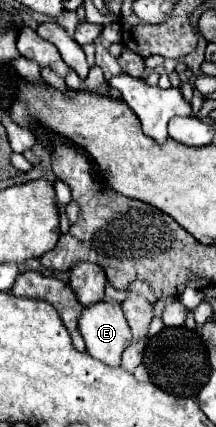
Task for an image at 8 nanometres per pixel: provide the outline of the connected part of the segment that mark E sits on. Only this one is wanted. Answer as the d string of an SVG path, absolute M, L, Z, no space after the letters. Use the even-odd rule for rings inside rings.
M100 300L100 302L84 308L80 314L80 320L78 320L78 330L86 342L86 350L90 356L94 356L96 360L100 360L108 366L120 366L120 356L122 356L124 348L130 344L132 332L128 328L128 322L126 322L124 312L118 302Z

